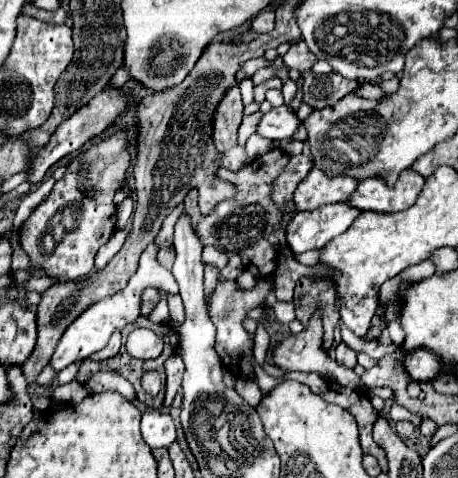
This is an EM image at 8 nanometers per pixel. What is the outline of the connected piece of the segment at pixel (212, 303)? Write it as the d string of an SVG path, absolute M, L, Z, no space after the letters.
M219 280L213 294L209 296L209 316L217 328L217 342L215 342L215 352L223 362L229 364L231 368L231 356L235 356L239 362L243 360L245 364L251 364L253 360L253 338L243 326L243 320L253 308L261 308L265 302L265 296L273 290L273 284L269 280L257 280L257 284L251 290L241 290L237 286L237 280Z

